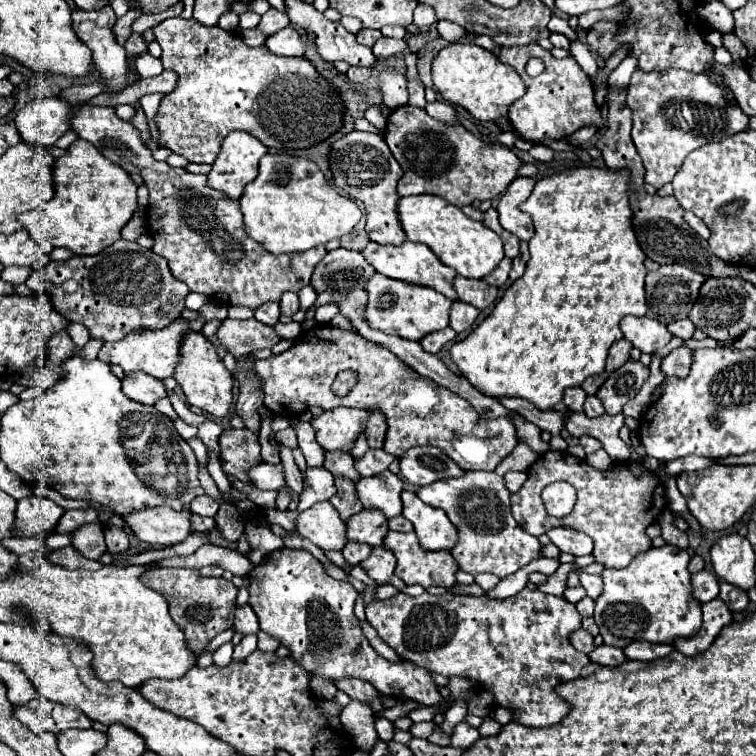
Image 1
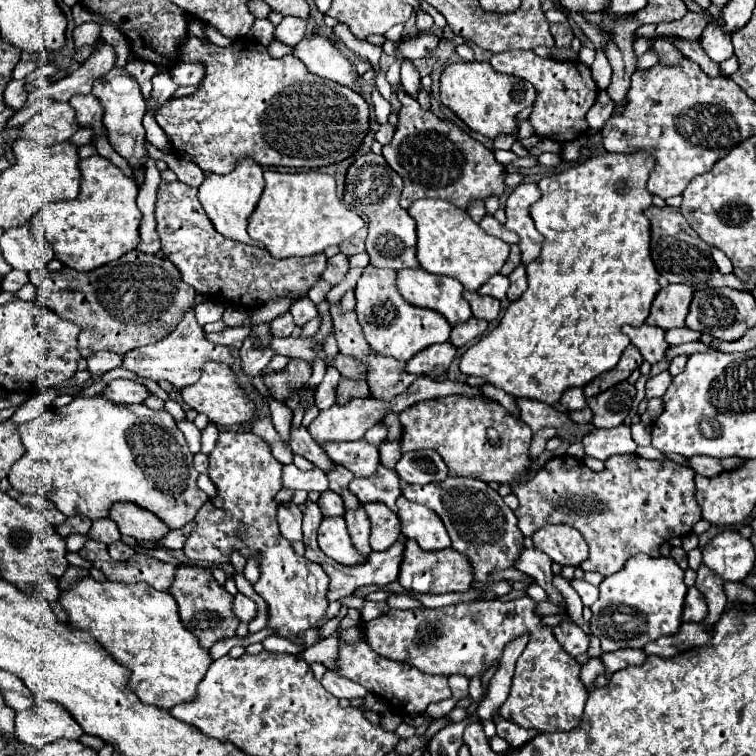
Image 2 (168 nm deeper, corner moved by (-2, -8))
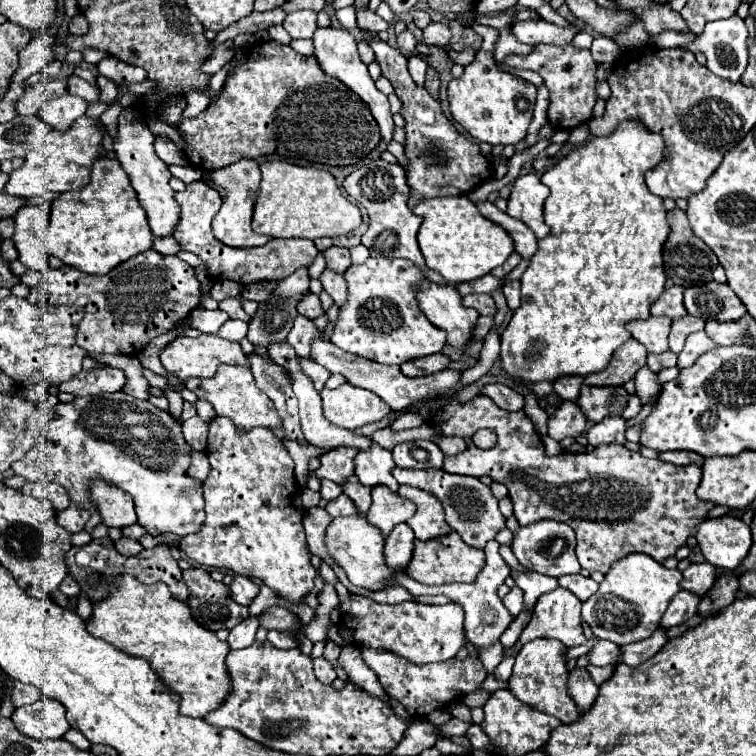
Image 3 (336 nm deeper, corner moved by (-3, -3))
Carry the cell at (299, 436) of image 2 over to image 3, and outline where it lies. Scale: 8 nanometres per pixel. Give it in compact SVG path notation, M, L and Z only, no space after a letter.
M252 354L248 360L250 360L250 368L252 368L258 388L270 396L270 400L274 402L282 418L282 428L284 428L286 438L296 440L298 444L306 444L298 416L296 416L298 412L296 396L292 392L290 380L284 376L284 370L278 364L272 364L270 360L258 354Z

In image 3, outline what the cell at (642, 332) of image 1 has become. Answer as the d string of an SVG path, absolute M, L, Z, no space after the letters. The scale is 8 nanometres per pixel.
M650 316L648 320L632 320L626 324L626 330L646 346L652 354L662 354L668 350L668 332L670 318L666 316Z

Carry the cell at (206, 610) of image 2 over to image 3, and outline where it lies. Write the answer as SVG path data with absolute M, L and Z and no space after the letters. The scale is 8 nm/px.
M190 568L182 572L182 578L190 590L188 606L196 622L212 632L220 628L234 628L248 618L248 608L232 600L230 588L224 582L216 582L204 568Z

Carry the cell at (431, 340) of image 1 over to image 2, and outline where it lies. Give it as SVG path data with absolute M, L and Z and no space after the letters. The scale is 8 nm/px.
M451 343L433 345L431 349L417 353L411 361L407 361L405 371L411 375L427 375L427 377L439 377L447 373L447 367L451 365L455 357L455 347Z

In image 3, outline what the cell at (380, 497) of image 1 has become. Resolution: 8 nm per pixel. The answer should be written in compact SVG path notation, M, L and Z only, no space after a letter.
M372 444L370 450L358 452L356 456L356 478L360 484L374 488L374 486L388 486L392 492L398 492L398 482L392 476L392 468L396 466L392 460L392 452L380 448L378 444Z

